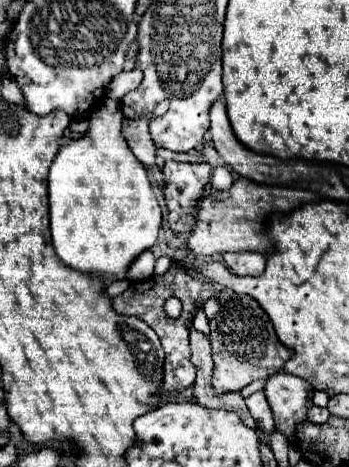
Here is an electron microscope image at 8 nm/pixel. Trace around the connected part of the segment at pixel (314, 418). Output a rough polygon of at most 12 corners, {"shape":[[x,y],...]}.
{"shape":[[313,407],[307,413],[311,423],[325,423],[329,411],[325,407]]}

